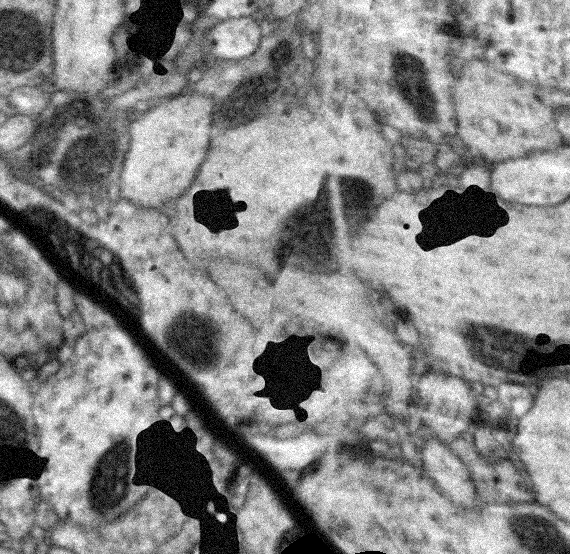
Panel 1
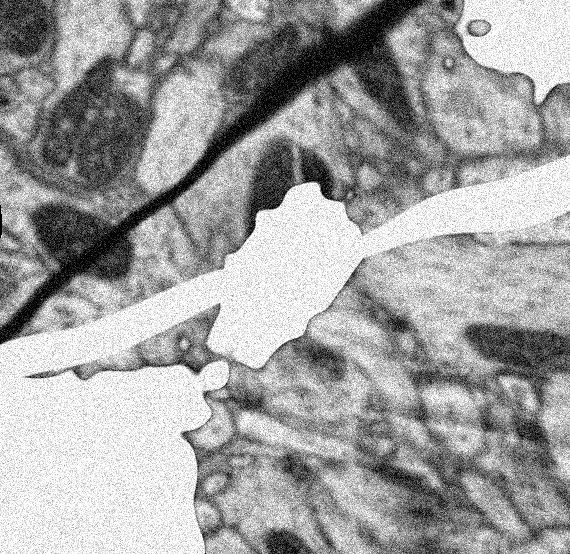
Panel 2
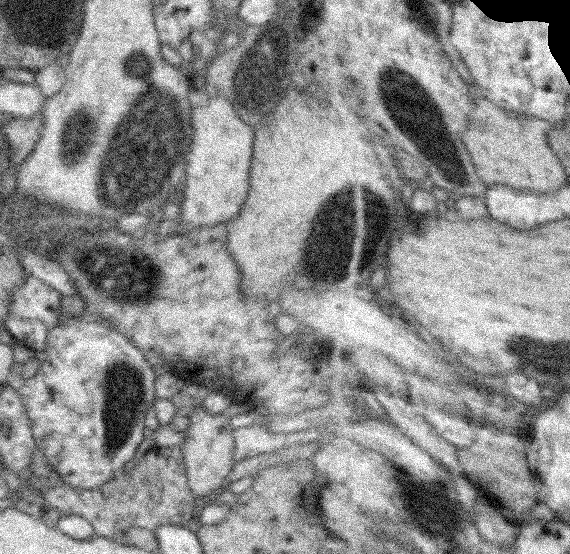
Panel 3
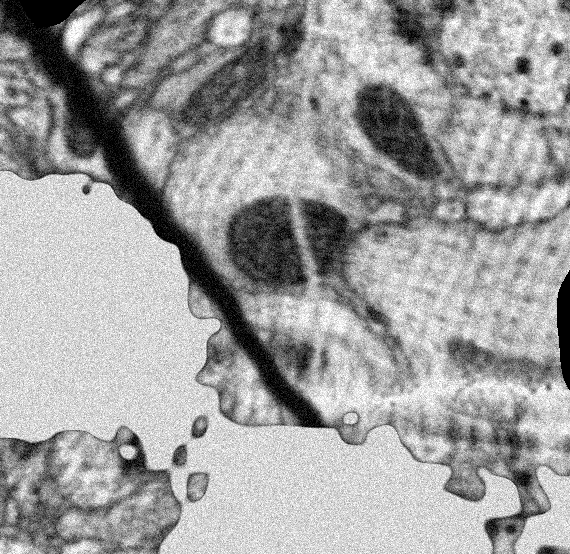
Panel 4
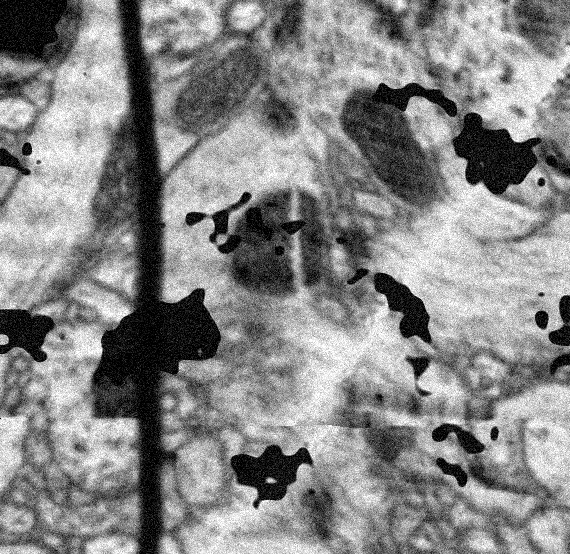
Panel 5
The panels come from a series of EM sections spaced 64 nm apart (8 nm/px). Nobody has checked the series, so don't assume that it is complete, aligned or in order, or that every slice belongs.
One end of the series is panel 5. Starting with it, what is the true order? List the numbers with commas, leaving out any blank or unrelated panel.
5, 3, 4, 2, 1

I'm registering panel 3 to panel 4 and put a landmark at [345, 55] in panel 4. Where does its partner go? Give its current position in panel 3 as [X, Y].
[364, 32]

